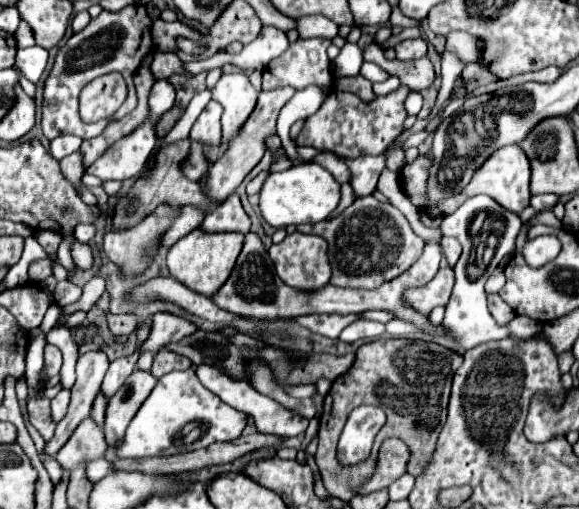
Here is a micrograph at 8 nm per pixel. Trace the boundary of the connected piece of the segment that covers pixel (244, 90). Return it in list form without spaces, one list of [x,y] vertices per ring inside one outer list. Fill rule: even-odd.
[[[231,73],[231,75],[221,75],[217,85],[211,89],[213,99],[223,105],[223,137],[219,145],[203,145],[203,155],[209,165],[217,161],[225,149],[229,149],[229,141],[237,137],[241,131],[241,125],[249,119],[257,105],[257,91],[249,83],[249,77],[245,73]]]

